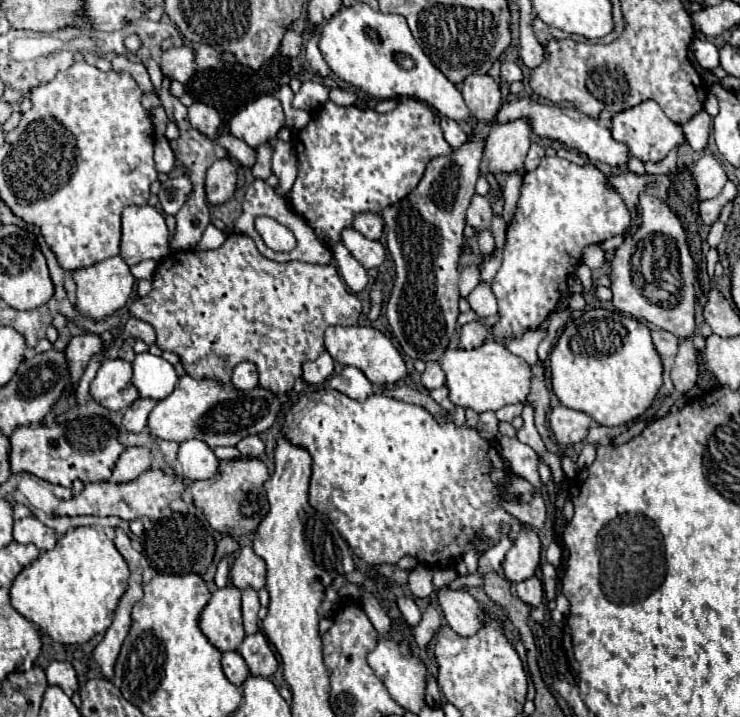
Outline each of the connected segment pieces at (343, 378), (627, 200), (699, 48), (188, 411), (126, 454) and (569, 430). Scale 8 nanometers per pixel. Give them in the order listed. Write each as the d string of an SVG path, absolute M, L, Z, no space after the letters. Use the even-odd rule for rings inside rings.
M346 366L342 372L334 374L328 380L328 386L338 390L338 392L342 392L342 394L346 394L352 400L358 400L358 402L366 400L374 392L374 388L368 382L368 378L354 366Z
M624 172L624 174L618 174L618 176L608 176L606 178L606 186L610 190L616 190L624 204L628 206L630 214L632 214L632 220L638 216L636 214L636 206L638 206L638 194L642 192L642 188L646 188L646 184L650 182L650 178L644 174L644 176L638 176L638 174L632 174L632 172Z
M694 38L692 44L690 44L690 52L696 56L696 60L702 68L712 70L712 68L718 66L718 48L712 42Z
M186 374L180 378L174 392L152 408L148 416L148 428L152 436L178 444L198 438L210 448L236 446L238 440L268 430L286 400L288 396L276 396L274 400L272 392L268 390L254 388L248 392L240 392L232 390L230 384L224 386L218 380L194 380Z
M128 448L120 454L116 460L114 472L108 478L108 482L114 484L124 484L124 482L134 482L144 470L150 468L150 452L146 448Z
M556 406L548 414L548 426L552 430L554 440L560 446L568 446L584 440L588 434L590 422L592 422L590 416L566 406Z

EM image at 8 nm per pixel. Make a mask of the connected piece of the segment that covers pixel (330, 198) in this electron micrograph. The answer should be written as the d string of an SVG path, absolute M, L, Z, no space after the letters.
M404 98L392 112L386 114L378 114L372 108L356 104L338 106L332 100L326 100L312 112L306 128L296 134L294 152L298 158L298 178L288 196L288 204L306 220L322 244L334 246L342 240L342 230L352 228L358 214L382 214L384 208L406 198L422 180L428 162L438 156L450 156L452 146L444 140L444 132L436 122L434 112L420 100Z

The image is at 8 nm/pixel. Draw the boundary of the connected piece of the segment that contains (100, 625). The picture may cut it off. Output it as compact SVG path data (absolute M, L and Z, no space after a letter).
M72 528L58 544L22 570L10 590L12 606L38 624L54 642L82 644L112 624L116 604L128 586L128 566L114 542L96 528Z

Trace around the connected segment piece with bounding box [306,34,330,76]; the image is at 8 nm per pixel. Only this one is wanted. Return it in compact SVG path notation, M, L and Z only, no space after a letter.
M314 34L314 36L308 40L308 44L306 44L306 58L308 58L310 66L312 66L320 76L326 76L326 74L330 74L330 70L328 70L328 64L324 62L324 58L322 58L322 54L320 54L320 50L318 50L318 40L320 40L318 34Z

